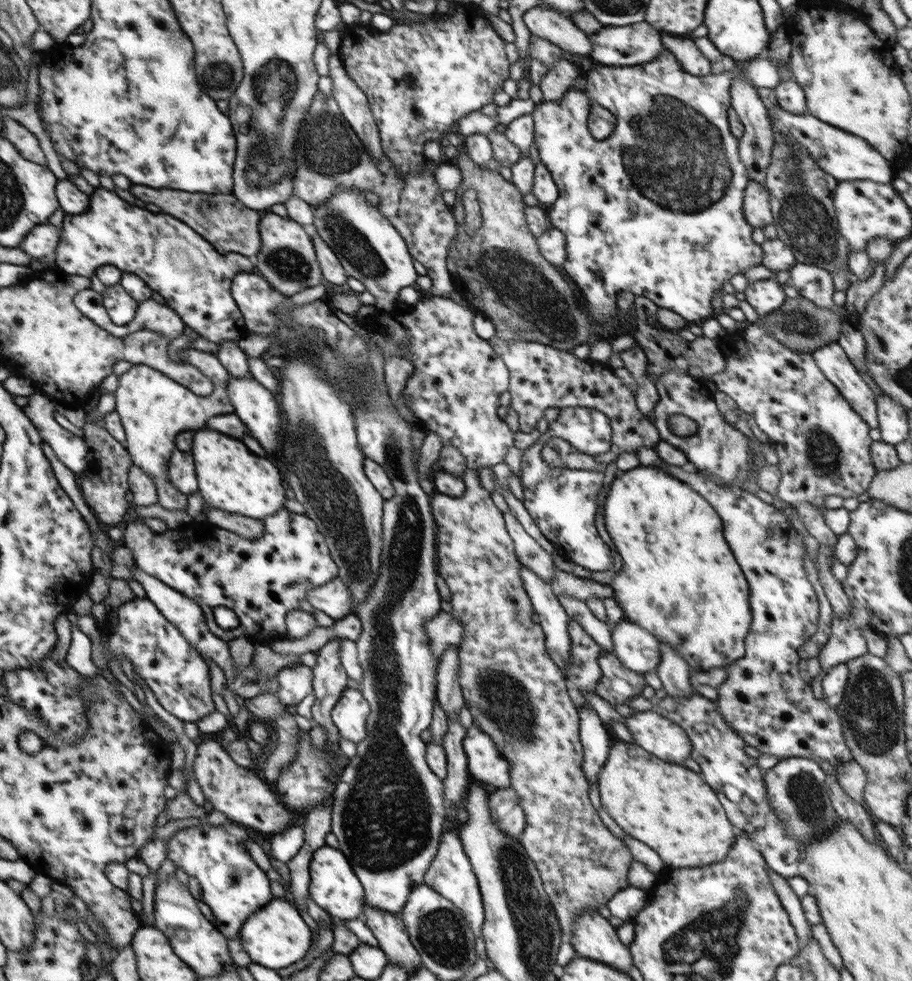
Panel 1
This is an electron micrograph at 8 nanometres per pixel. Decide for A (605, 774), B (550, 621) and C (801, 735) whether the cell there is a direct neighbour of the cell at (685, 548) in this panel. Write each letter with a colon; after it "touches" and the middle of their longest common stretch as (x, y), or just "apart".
A: apart
B: apart
C: touches (729, 547)

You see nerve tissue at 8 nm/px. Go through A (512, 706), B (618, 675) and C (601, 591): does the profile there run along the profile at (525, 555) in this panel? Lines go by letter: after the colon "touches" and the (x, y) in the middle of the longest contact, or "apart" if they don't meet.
A: touches (511, 538)
B: apart
C: touches (554, 574)

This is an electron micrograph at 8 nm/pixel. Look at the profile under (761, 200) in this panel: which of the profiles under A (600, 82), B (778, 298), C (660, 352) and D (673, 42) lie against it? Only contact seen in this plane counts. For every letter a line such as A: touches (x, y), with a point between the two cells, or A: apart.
A: touches (742, 206)
B: apart
C: apart
D: apart

